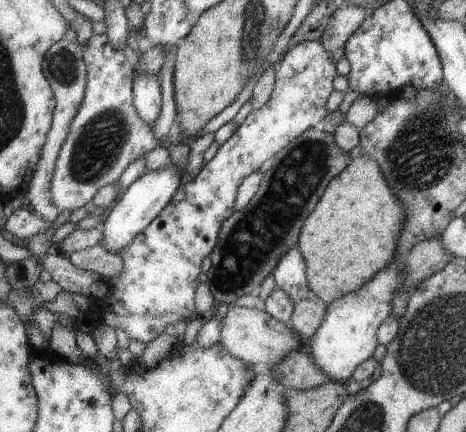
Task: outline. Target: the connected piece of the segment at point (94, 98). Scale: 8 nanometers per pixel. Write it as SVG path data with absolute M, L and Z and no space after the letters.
M93 34L83 45L83 61L85 64L85 91L77 113L69 124L69 131L58 151L52 178L49 182L49 203L56 207L58 213L73 212L90 202L93 195L102 185L117 180L125 168L141 155L156 147L164 145L156 141L156 134L152 133L152 124L139 121L133 109L133 72L126 61L123 50L114 48L104 34Z

